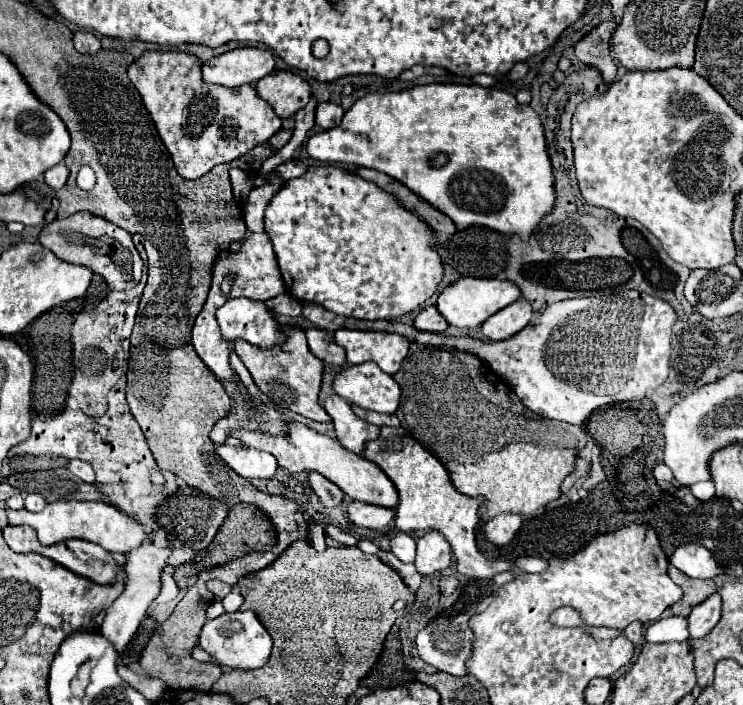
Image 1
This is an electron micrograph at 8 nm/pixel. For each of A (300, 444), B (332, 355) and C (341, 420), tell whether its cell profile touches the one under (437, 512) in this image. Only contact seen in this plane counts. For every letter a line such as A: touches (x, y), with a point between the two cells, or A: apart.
A: touches (385, 474)
B: apart
C: touches (371, 440)

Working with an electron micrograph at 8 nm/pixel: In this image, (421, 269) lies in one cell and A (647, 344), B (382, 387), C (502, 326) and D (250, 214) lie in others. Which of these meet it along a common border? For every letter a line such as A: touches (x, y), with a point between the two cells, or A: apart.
A: touches (346, 316)
B: apart
C: apart
D: touches (267, 205)

